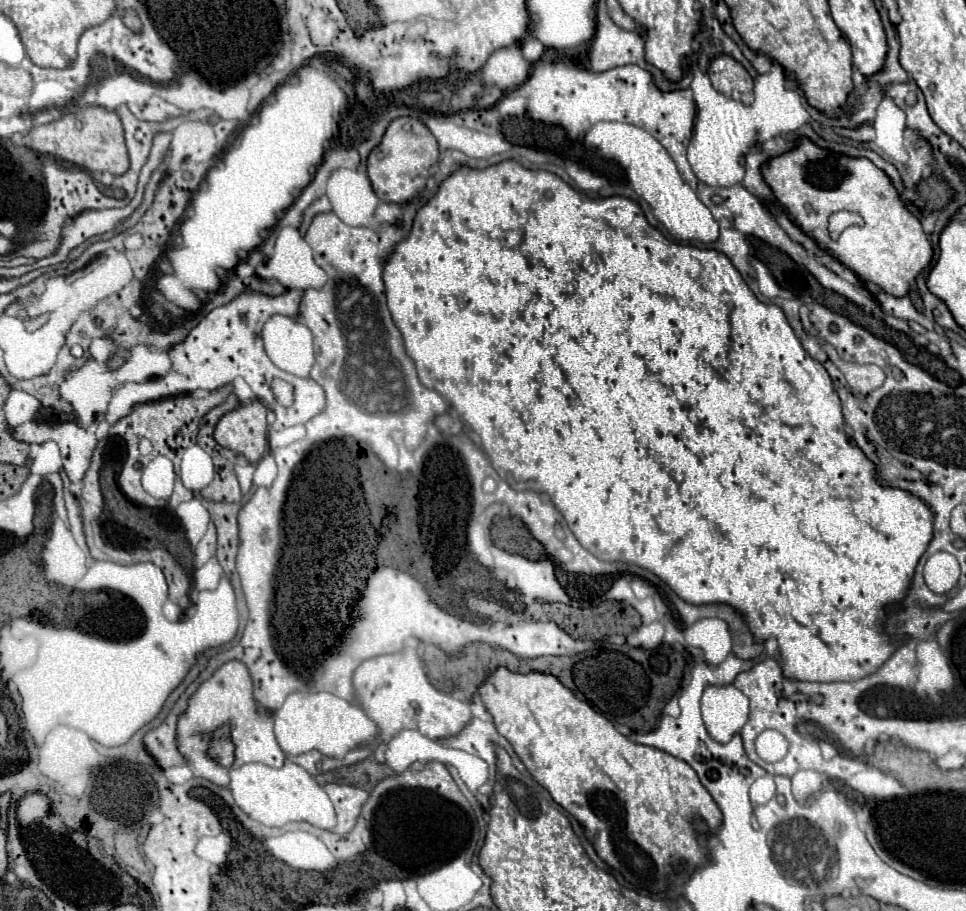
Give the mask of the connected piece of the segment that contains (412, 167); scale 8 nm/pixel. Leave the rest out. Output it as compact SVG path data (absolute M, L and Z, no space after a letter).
M396 118L388 126L380 146L368 158L368 178L372 182L376 196L390 204L408 202L426 188L430 168L438 162L438 156L440 156L438 142L420 120Z

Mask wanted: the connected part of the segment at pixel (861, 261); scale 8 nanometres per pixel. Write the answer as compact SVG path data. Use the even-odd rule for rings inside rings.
M802 138L796 150L770 160L762 168L762 174L776 200L790 212L804 234L828 248L846 268L878 284L888 294L906 296L914 288L918 272L930 264L932 244L920 220L902 204L888 176L870 160L830 154L814 146L808 138ZM840 210L860 214L864 224L847 228L836 241L828 234L828 218Z

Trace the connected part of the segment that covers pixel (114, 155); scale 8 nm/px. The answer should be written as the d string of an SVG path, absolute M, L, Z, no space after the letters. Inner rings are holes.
M98 106L82 108L82 120L80 120L80 114L68 112L68 114L62 114L60 120L54 120L52 124L34 128L24 136L24 144L38 154L50 154L54 158L80 166L88 172L110 172L112 176L122 176L130 168L122 122L118 114Z

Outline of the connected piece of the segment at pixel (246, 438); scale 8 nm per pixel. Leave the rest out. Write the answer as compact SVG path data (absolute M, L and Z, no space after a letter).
M262 402L240 406L216 426L216 442L242 454L248 462L258 462L268 448L268 408Z

